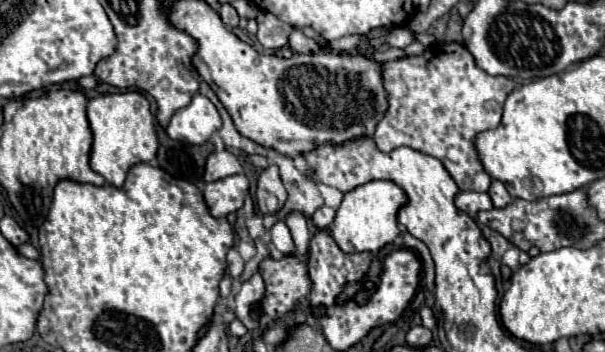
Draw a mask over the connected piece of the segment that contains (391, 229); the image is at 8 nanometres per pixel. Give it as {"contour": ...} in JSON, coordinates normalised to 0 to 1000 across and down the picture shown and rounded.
{"contour":[[[617,511],[590,528],[567,557],[567,574],[557,591],[557,614],[547,642],[550,682],[567,716],[626,716],[660,670],[656,597],[666,585],[666,574],[669,545],[646,511]]]}

